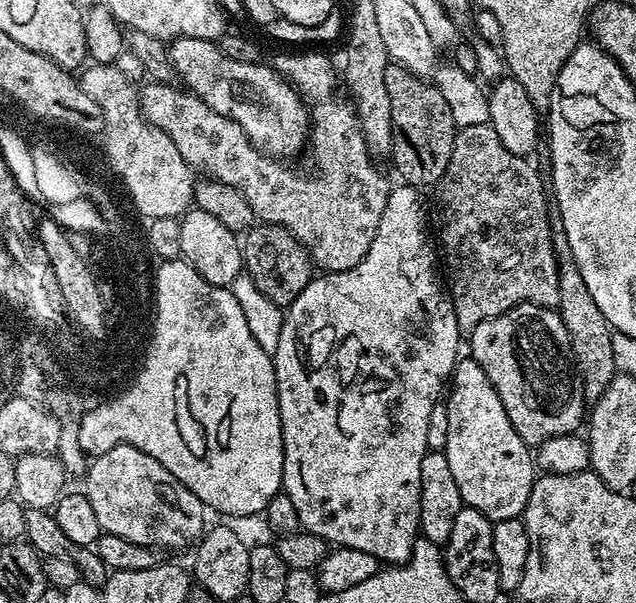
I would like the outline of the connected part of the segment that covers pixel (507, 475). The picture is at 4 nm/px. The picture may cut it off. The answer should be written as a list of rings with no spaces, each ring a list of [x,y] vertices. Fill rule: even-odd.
[[[459,357],[448,381],[448,397],[444,405],[448,412],[448,444],[444,453],[448,468],[452,468],[452,476],[456,479],[456,488],[460,488],[463,503],[476,508],[493,523],[519,517],[525,511],[534,487],[536,462],[531,447],[518,435],[516,428],[512,428],[512,420],[508,420],[508,412],[504,412],[504,404],[500,404],[500,396],[492,380],[488,380],[484,368],[480,368],[474,358]]]

